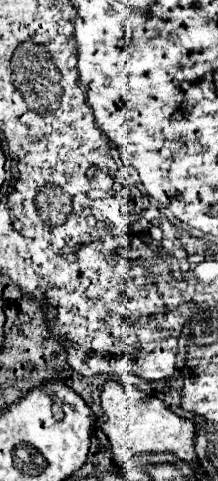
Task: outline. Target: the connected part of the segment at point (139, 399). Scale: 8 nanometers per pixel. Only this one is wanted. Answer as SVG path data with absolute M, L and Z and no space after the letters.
M106 380L102 388L102 410L106 414L106 424L102 424L102 430L110 440L114 460L124 462L140 452L164 450L174 452L180 460L192 460L192 450L196 446L196 424L174 414L160 398L148 396L138 388L124 386L116 380Z

